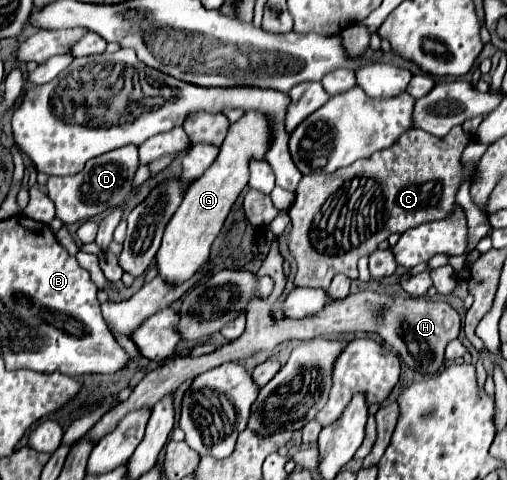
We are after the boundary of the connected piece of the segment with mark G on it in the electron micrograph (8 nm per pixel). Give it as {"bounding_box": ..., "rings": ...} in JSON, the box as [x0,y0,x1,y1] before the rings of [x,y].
{"bounding_box":[156,111,270,285],"rings":[[[256,111],[246,113],[240,121],[230,125],[228,135],[220,147],[220,155],[206,169],[206,173],[190,185],[182,205],[178,207],[178,211],[174,213],[174,217],[170,219],[164,231],[162,245],[156,255],[156,269],[158,269],[158,275],[168,285],[182,285],[184,281],[192,279],[208,263],[212,243],[222,233],[222,225],[236,197],[248,183],[248,161],[252,157],[264,159],[268,141],[270,141],[270,125]]]}

